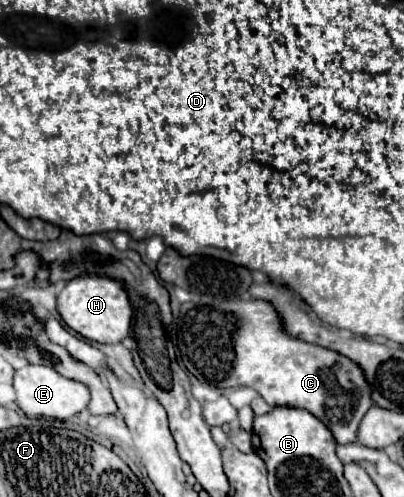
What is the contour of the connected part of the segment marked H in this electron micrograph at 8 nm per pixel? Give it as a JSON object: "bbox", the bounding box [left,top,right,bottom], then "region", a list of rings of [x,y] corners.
{"bbox":[58,275,132,343],"region":[[[84,275],[70,279],[58,295],[58,311],[64,323],[82,337],[98,343],[120,343],[130,333],[132,303],[124,285],[110,277]]]}

